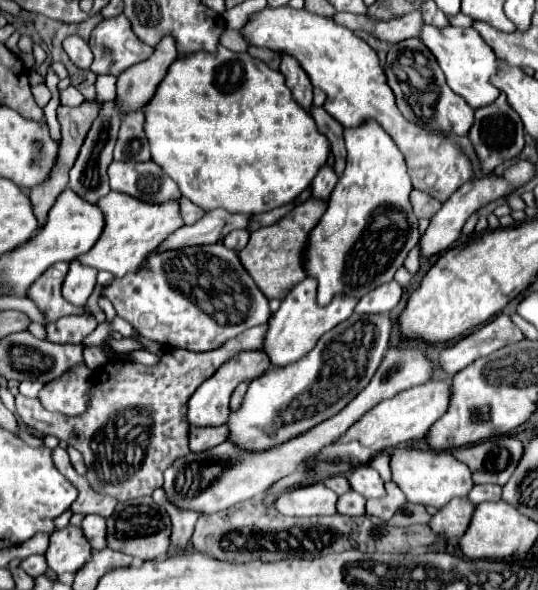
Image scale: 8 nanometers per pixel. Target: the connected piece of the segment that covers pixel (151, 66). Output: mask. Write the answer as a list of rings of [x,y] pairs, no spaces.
[[[171,35],[163,37],[149,59],[129,67],[117,79],[117,95],[119,103],[123,103],[123,113],[131,111],[131,107],[141,109],[151,95],[155,95],[157,85],[167,73],[167,67],[177,59],[175,39]]]

